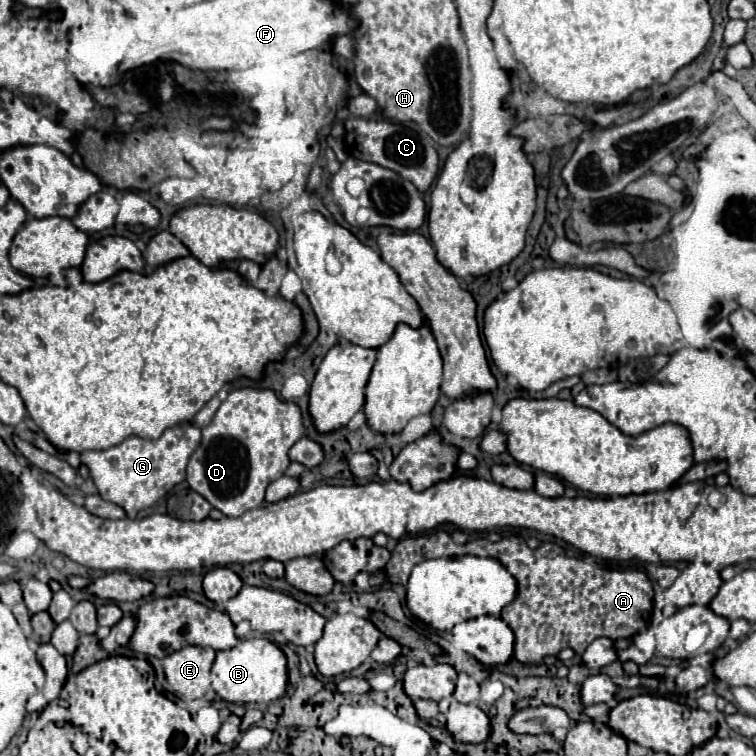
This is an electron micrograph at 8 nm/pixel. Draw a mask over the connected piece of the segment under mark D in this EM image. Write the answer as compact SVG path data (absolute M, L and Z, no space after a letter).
M240 388L230 392L228 400L222 402L212 422L202 428L202 442L192 454L186 470L186 482L192 490L204 496L224 516L236 518L256 506L264 504L264 490L270 482L280 478L288 468L288 448L304 436L300 408L294 402L282 402L272 390Z

